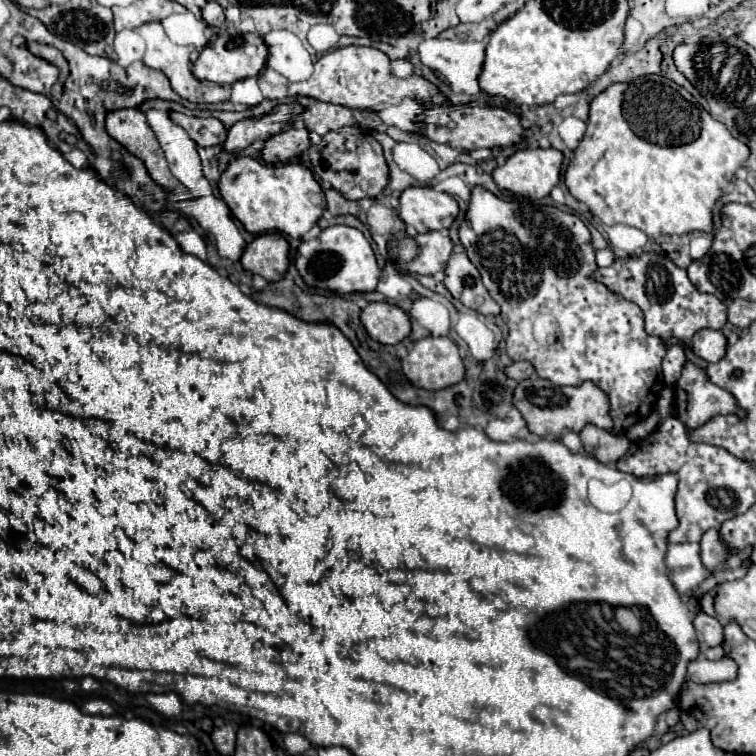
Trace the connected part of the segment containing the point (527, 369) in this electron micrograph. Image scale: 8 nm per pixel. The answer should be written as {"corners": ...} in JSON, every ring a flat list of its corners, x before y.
{"corners":[[512,362,508,368,506,368,506,374,508,374,508,378,514,378,514,380,526,380,526,378,530,378,532,374,534,374,534,366,530,364,530,362]]}

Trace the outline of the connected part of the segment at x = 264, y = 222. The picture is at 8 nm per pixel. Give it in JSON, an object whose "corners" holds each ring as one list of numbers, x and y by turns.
{"corners":[[236,158,222,172,218,190,230,212,250,234,278,230,292,238,302,238,322,216,326,198,314,174,302,164,266,166,256,158]]}

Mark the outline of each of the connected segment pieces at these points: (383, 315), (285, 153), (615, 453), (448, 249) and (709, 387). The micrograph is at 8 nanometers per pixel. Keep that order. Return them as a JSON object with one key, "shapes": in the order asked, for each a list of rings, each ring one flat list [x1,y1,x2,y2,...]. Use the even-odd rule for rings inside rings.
{"shapes":[[[370,302,360,318,366,332,380,344,398,344,412,330,410,316,388,302]],[[292,126,292,128,266,140,264,150,262,150,262,158,268,164,288,162,292,158,298,158,308,148,310,148,308,130,304,126]],[[594,424,584,426,580,432,580,438,582,438,584,450,588,454,592,454,594,458,598,458,602,464,616,464,630,446,630,442,624,434,616,436]],[[428,232,415,237,418,243,418,256,410,262,410,272,416,274,436,274,446,268,452,254,452,240,444,232]],[[686,362,676,388,686,392,686,414,678,416,686,430,696,430,718,414,736,414,744,418,746,412,736,404,736,398,724,388,712,384,702,368]]]}

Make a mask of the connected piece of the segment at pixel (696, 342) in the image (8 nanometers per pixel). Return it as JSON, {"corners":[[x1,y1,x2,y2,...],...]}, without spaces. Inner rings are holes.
{"corners":[[698,330,692,338,692,352,706,362,718,362,726,354,726,336,720,330]]}

